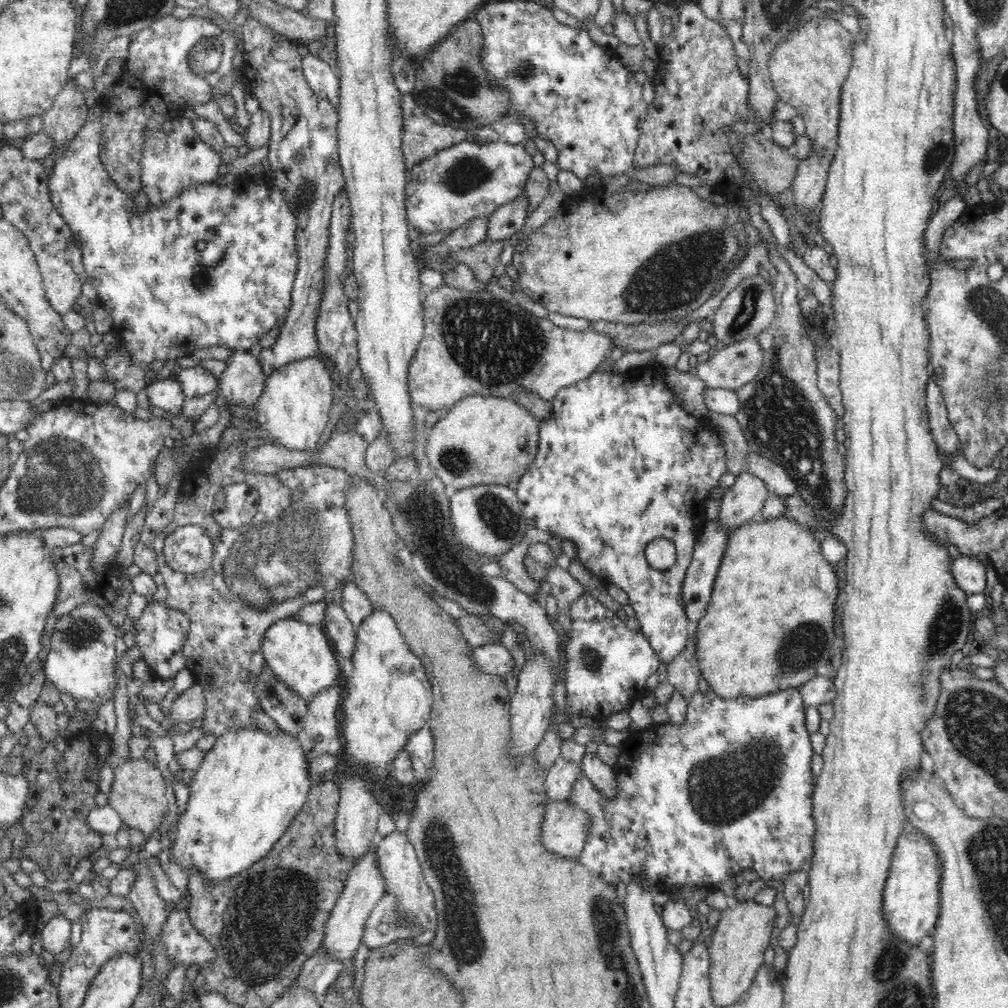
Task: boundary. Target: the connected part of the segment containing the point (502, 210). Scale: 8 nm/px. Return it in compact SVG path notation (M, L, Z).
M526 193L503 204L488 216L488 228L484 241L501 241L522 230L528 218L528 199Z

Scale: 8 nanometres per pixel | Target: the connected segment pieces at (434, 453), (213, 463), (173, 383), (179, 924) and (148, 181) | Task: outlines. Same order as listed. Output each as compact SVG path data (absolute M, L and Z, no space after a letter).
M472 395L459 400L432 427L426 442L426 455L432 474L438 475L447 487L455 491L482 484L504 485L516 490L516 485L536 458L540 420L513 398Z
M247 439L238 440L221 451L217 451L212 457L207 456L211 451L203 451L202 458L198 461L191 462L187 469L182 473L183 484L178 496L178 502L175 506L174 525L177 527L195 525L200 526L213 543L213 562L212 568L206 572L196 575L186 575L184 573L172 572L172 569L166 563L163 551L166 538L173 532L173 525L162 530L155 539L153 548L157 555L158 569L164 579L164 584L168 589L168 596L165 598L166 605L175 609L182 609L191 621L190 633L188 634L184 646L182 646L182 655L186 657L186 668L194 673L194 680L202 689L204 689L204 697L206 697L206 710L202 716L202 728L207 733L212 733L217 737L225 735L230 729L252 728L257 727L252 718L252 710L260 708L258 697L255 695L254 687L258 682L258 675L262 672L264 655L262 655L262 641L265 640L265 635L276 622L284 620L286 617L295 617L297 612L300 612L304 606L313 601L322 601L326 596L326 592L332 592L336 588L343 586L349 579L353 577L352 567L354 561L354 533L350 521L350 516L347 508L346 496L352 485L353 478L344 469L328 466L303 466L296 468L287 468L279 470L275 473L262 474L246 472L242 469L242 456L246 456L246 452L250 450L250 446L246 447Z
M178 379L150 382L146 386L146 391L150 405L158 406L158 408L162 408L172 416L180 414L186 397L184 397L182 383Z
M178 907L169 912L158 939L166 945L166 953L173 963L173 969L175 965L183 963L187 970L188 966L197 963L201 971L210 968L210 964L214 962L214 949L192 925L187 908Z
M180 115L173 121L173 131L170 134L162 129L146 133L140 166L140 189L146 193L149 204L164 204L190 185L216 180L220 163L221 154L201 140L190 119Z

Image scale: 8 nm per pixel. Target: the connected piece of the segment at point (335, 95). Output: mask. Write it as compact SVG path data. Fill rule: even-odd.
M309 53L303 58L303 69L310 91L330 99L330 103L336 107L337 112L340 100L340 80L334 74L332 66Z

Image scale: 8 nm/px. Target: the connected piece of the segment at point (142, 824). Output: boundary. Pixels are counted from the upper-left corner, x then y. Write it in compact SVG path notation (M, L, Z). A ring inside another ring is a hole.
M144 757L117 763L114 775L111 791L107 794L108 804L118 811L122 822L128 824L130 828L140 830L147 840L155 829L158 830L168 812L166 799L168 788L164 776L155 764L151 764Z

